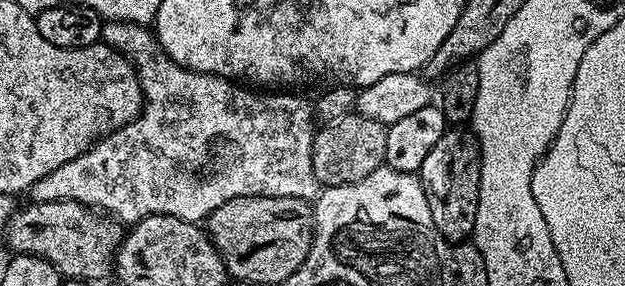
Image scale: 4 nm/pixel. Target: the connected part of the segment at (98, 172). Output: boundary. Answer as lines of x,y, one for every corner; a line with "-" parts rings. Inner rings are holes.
105,21
102,40
132,63
144,93
144,107
130,124
105,134
82,156
39,178
30,187
32,202
80,202
124,224
135,224
152,214
199,223
218,204
238,196
294,196
309,200
317,197
312,145
318,126
311,101
299,98
296,92
257,92
231,78
203,74
178,64
160,47
148,26

